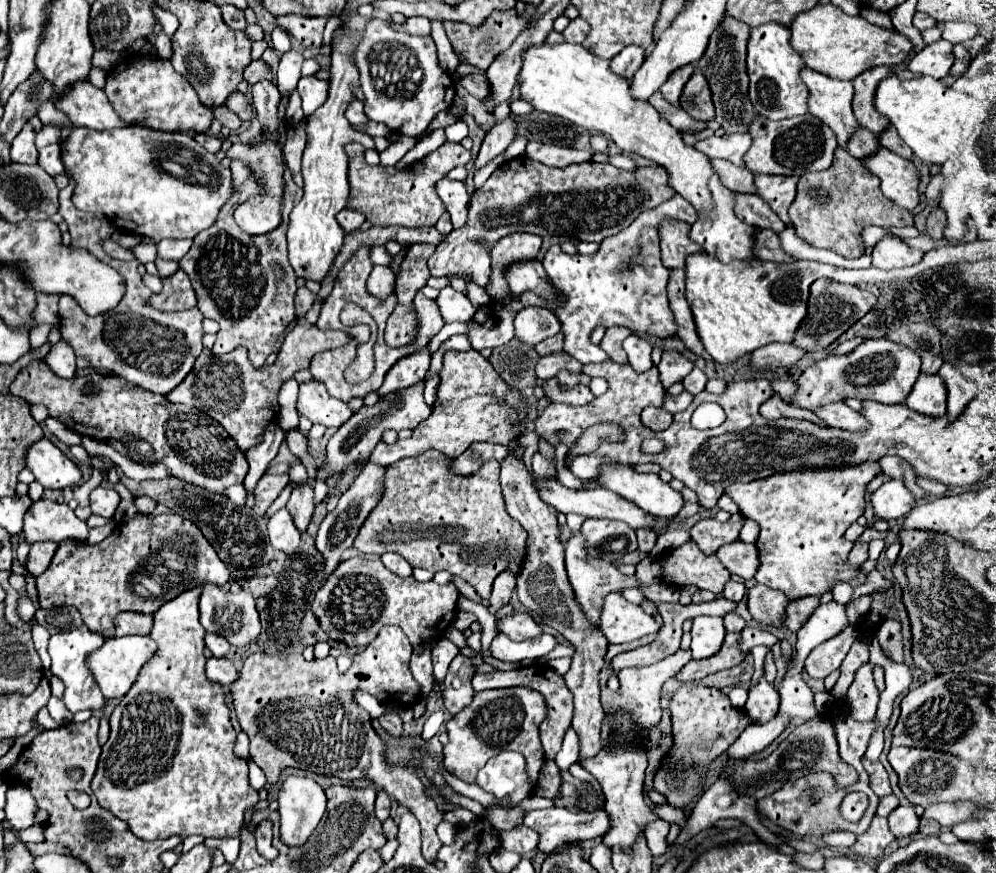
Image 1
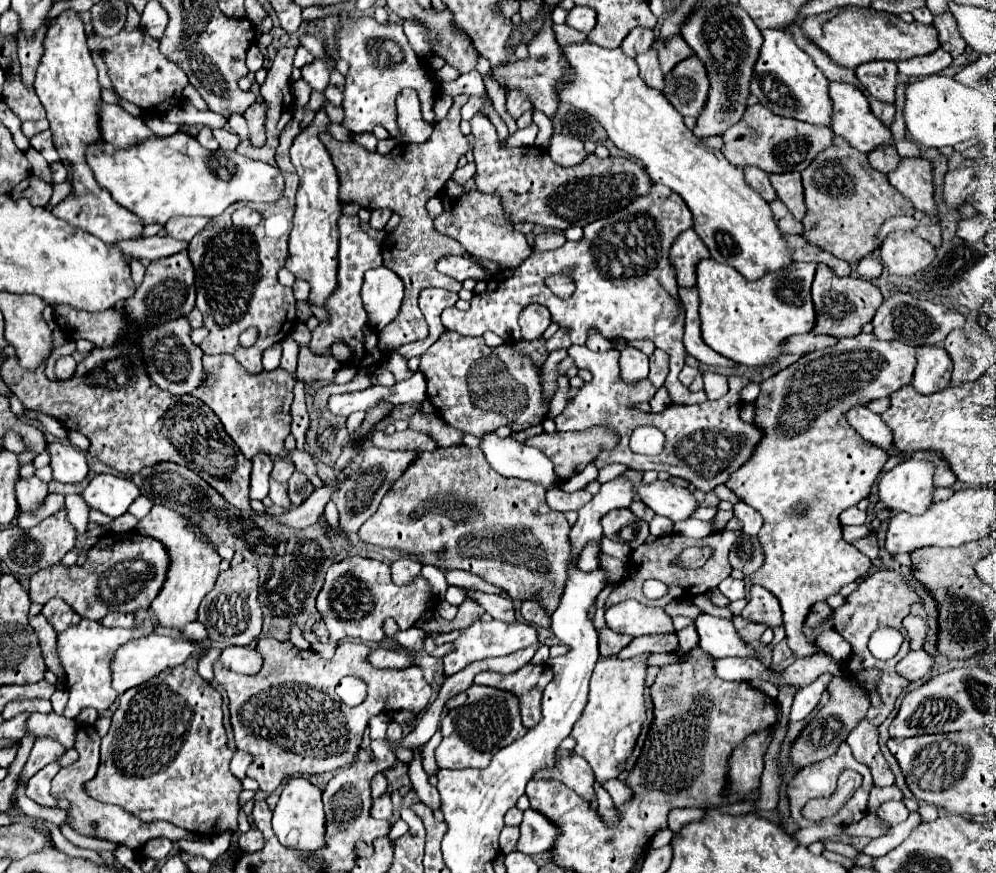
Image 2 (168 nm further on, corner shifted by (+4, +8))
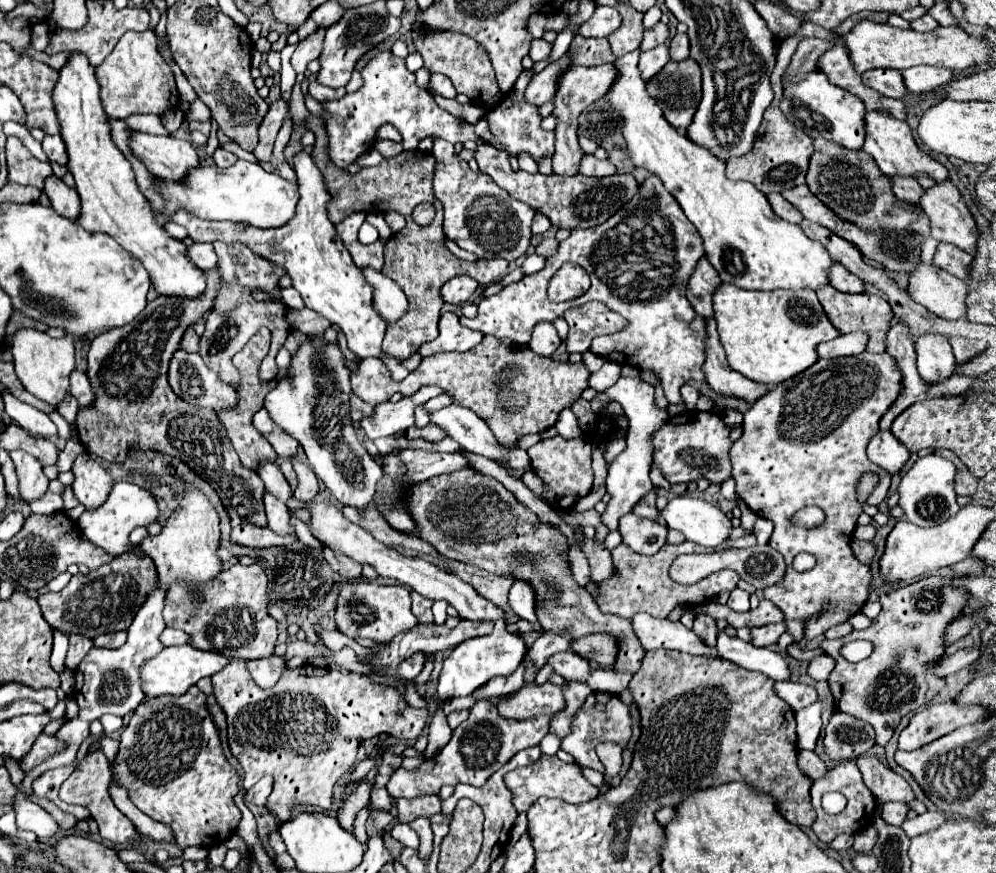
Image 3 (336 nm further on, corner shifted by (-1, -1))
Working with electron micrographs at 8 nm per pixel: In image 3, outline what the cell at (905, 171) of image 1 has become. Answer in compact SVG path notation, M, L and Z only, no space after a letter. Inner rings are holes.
M950 181L938 183L932 189L928 189L920 199L920 207L924 209L924 213L930 219L930 237L934 237L936 241L942 241L942 243L952 243L952 245L960 247L962 251L976 255L976 241L980 235L976 229L976 221L968 209L968 205L964 203L960 191Z

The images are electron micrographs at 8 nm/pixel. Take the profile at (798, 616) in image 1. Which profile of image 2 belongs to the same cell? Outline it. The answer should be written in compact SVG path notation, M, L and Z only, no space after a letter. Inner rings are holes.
M825 602L813 604L813 610L809 610L809 614L807 614L807 618L805 618L805 628L803 628L803 632L807 632L809 628L817 626L819 622L823 622L829 614L831 614L831 608L829 608Z

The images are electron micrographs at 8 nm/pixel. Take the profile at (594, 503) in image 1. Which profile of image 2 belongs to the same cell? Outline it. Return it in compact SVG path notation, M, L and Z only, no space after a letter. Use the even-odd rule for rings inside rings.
M489 432L483 436L481 450L485 452L485 458L491 464L491 468L501 476L537 482L545 486L545 490L561 486L553 470L553 462L539 450L521 444L511 436L499 438L493 432Z

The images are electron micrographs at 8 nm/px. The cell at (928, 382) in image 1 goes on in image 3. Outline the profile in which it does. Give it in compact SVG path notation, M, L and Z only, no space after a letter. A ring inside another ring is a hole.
M920 335L914 343L916 347L916 367L924 381L936 383L944 381L954 373L954 353L944 335Z

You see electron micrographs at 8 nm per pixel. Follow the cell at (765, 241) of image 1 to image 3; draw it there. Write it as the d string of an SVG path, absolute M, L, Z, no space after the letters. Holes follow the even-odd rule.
M834 263L834 267L830 269L830 283L834 289L838 289L842 293L864 293L866 291L864 281L858 279L856 275L852 275L840 263Z

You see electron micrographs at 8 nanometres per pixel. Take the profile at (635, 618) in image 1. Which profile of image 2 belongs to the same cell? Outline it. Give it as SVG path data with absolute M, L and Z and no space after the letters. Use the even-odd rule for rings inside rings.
M637 600L619 602L607 608L605 622L611 630L629 634L633 638L643 634L665 634L673 632L671 618L663 608L651 608Z

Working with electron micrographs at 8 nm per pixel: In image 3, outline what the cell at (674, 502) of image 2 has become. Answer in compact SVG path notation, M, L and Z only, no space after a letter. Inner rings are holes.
M676 497L662 511L662 517L670 529L684 533L688 541L704 547L718 547L730 539L730 519L704 499Z

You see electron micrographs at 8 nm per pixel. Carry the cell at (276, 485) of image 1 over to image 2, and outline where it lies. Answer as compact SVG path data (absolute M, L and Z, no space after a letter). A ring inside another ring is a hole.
M279 460L279 462L275 462L275 466L273 466L273 470L271 470L271 480L287 482L287 480L291 478L293 470L295 470L295 466L293 466L291 460Z

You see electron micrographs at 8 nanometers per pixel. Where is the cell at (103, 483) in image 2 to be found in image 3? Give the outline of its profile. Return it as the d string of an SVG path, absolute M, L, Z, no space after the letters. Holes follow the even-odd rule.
M116 483L108 501L96 511L84 511L78 517L78 525L80 525L82 533L94 545L106 549L112 555L122 555L128 551L130 531L136 527L148 527L150 523L156 523L158 517L160 517L160 509L158 509L158 503L150 491L146 491L144 487L134 485L134 483Z

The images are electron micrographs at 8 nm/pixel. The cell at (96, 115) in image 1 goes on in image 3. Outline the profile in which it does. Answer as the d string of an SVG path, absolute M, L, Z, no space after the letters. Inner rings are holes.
M134 131L130 135L132 153L160 179L170 179L170 183L182 183L190 167L200 165L200 157L192 143L180 141L172 135L158 137Z

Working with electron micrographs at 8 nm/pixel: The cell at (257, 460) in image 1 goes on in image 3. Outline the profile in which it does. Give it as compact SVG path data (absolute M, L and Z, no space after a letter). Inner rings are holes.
M266 493L264 507L266 507L266 515L268 515L268 527L274 533L278 533L282 537L288 537L288 535L296 537L294 527L290 525L290 511L282 501L278 501L278 499L274 499L274 495Z

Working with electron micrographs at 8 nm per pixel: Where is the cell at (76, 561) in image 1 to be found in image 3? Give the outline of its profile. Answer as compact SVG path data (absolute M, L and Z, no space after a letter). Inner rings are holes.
M124 553L112 563L92 569L88 575L74 575L72 581L58 593L46 593L38 597L44 619L52 629L64 635L82 635L94 639L104 633L126 631L138 613L146 595L156 583L156 567L150 557L138 557L134 553Z

